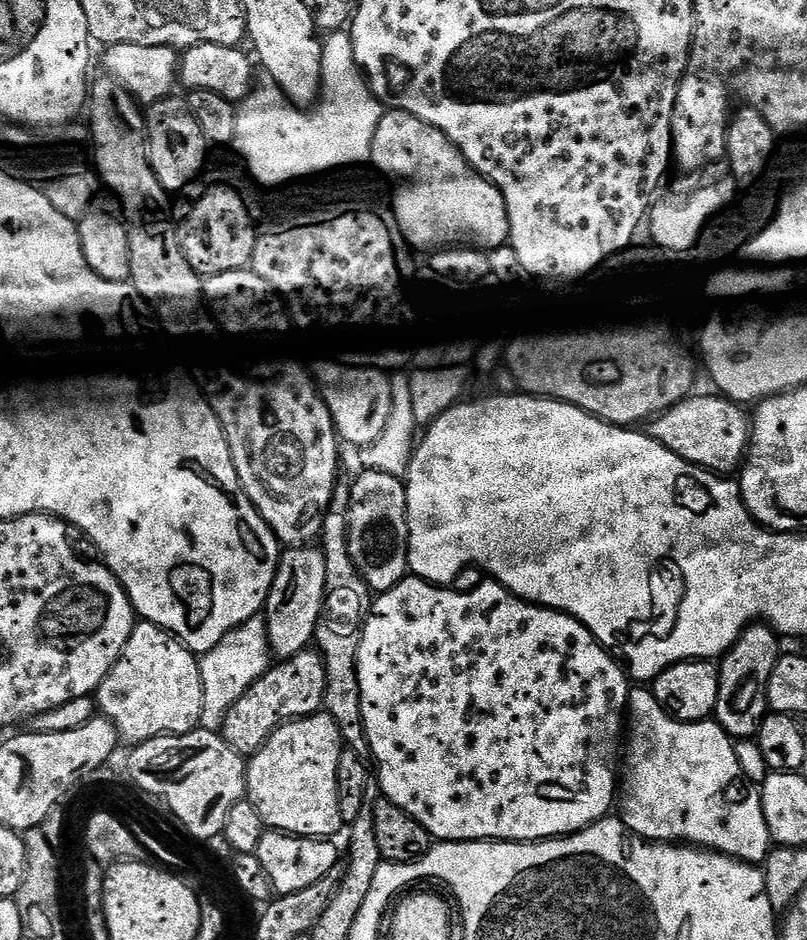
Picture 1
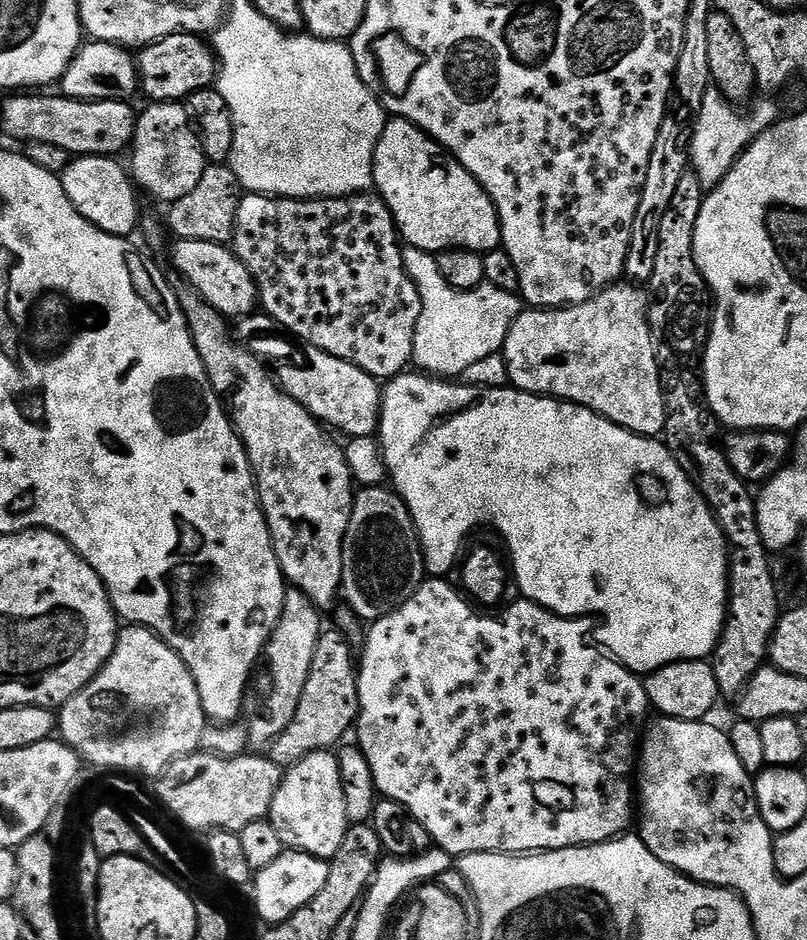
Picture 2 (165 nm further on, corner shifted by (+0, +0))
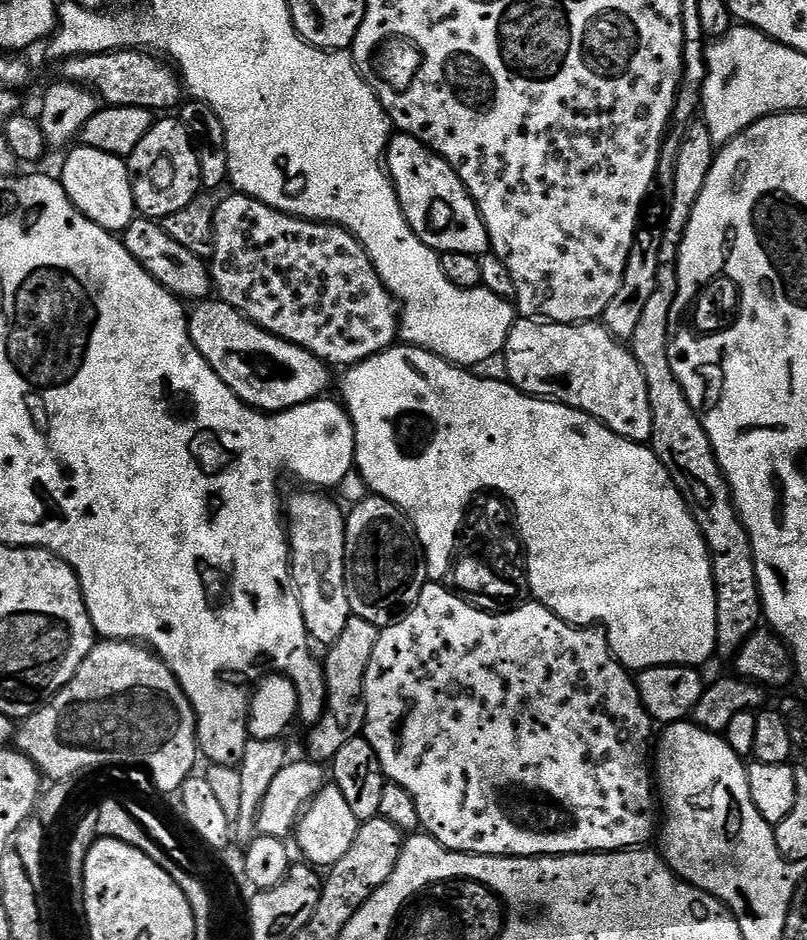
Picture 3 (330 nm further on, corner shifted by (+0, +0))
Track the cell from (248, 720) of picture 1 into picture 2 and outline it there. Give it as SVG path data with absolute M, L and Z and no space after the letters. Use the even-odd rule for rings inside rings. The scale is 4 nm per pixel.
M339 630L331 631L321 631L318 646L314 650L314 662L310 662L310 678L306 682L306 690L302 690L298 714L294 714L290 726L282 730L270 749L271 760L282 770L293 768L312 752L335 749L347 732L349 735L359 717L358 656L357 653L352 653L353 641Z

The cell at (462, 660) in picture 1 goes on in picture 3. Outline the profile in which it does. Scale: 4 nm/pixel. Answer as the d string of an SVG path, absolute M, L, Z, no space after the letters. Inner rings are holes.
M429 582L424 585L422 594L418 594L416 603L404 613L400 619L392 623L389 628L380 629L378 642L374 642L374 654L370 654L370 666L366 670L364 679L364 701L366 702L366 722L362 733L365 740L374 746L374 754L378 754L378 762L382 766L385 777L391 783L402 786L410 798L414 798L414 806L418 806L418 818L420 827L427 835L432 836L444 848L452 852L468 852L472 856L571 856L573 854L587 854L589 852L622 852L636 850L648 839L653 839L658 828L658 796L654 791L654 768L650 763L650 749L654 744L654 721L649 716L644 704L640 701L640 695L636 689L635 679L630 675L629 669L625 668L608 647L608 634L599 627L578 628L574 624L567 624L562 618L554 615L549 608L535 602L525 602L509 612L483 612L457 596L451 587L443 588L440 582Z

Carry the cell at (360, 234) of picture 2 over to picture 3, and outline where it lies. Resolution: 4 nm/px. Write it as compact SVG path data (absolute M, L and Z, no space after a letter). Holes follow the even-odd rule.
M231 195L226 197L220 205L217 203L214 208L210 271L212 274L212 287L219 299L237 308L253 324L266 329L272 336L282 338L294 346L302 346L302 350L314 354L329 366L335 366L335 364L344 364L343 366L360 364L372 356L377 356L380 352L385 352L385 350L397 343L400 330L397 301L382 282L378 270L374 270L366 250L357 242L354 234L350 234L338 224L329 224L319 220L301 220L299 216L287 216L284 212L279 212L270 206L266 206L261 200L255 200L253 196Z

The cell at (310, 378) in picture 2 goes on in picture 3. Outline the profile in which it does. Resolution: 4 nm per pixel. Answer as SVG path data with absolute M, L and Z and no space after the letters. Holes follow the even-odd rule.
M219 298L201 300L193 308L196 309L191 309L188 333L198 354L206 358L214 374L249 408L275 414L319 400L327 393L324 391L332 380L329 365L302 350L302 346L272 336Z

